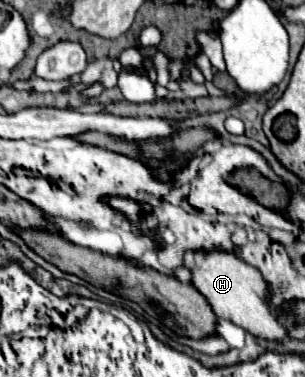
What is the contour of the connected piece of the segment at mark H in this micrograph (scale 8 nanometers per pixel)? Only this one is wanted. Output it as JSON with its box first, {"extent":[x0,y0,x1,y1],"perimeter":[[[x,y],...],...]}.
{"extent":[192,250,288,340],"perimeter":[[[194,250],[192,260],[192,286],[206,298],[216,316],[226,318],[260,338],[282,340],[288,336],[286,320],[276,320],[272,308],[266,304],[266,282],[254,266],[246,264],[240,256],[232,256],[228,250]]]}

